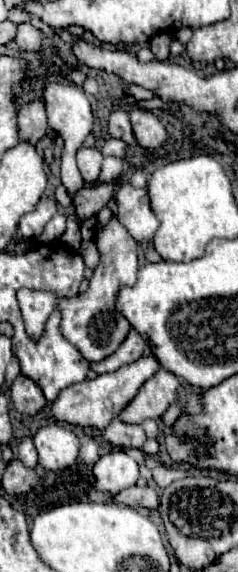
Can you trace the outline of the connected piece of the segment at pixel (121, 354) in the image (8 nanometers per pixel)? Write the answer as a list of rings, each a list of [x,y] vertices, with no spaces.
[[[130,329],[124,343],[110,357],[106,357],[104,361],[98,361],[98,363],[89,363],[89,366],[96,373],[112,373],[112,371],[120,369],[122,365],[138,361],[142,355],[146,355],[146,349],[148,349],[148,343],[134,329]]]

